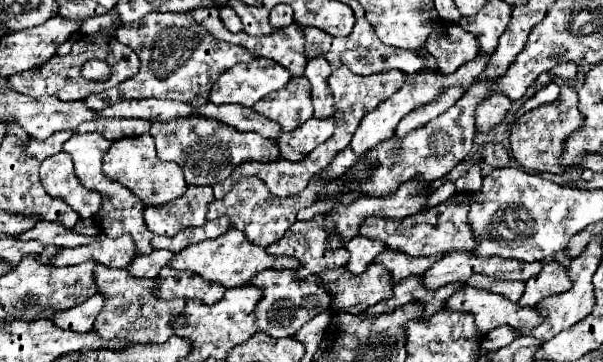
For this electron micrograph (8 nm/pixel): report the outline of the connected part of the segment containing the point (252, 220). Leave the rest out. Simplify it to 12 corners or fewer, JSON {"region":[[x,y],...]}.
{"region":[[313,177],[291,197],[241,179],[211,203],[251,243],[269,247],[331,181]]}

